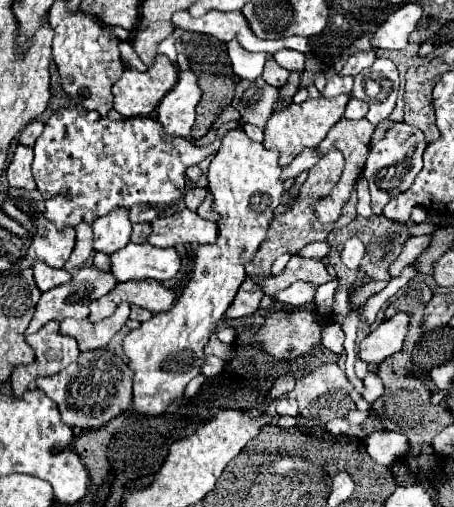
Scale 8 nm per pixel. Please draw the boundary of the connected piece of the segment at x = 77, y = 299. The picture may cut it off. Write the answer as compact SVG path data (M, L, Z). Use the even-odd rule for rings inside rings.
M94 265L90 267L80 267L74 275L72 275L72 281L66 283L66 285L60 285L60 287L54 287L50 291L46 291L38 305L36 305L36 313L26 329L26 335L30 333L36 333L40 327L44 327L48 321L56 319L56 321L62 321L66 317L74 317L74 319L84 319L88 317L88 305L100 297L104 297L106 293L110 293L110 289L116 285L118 281L110 275L110 271L100 271L96 269Z

